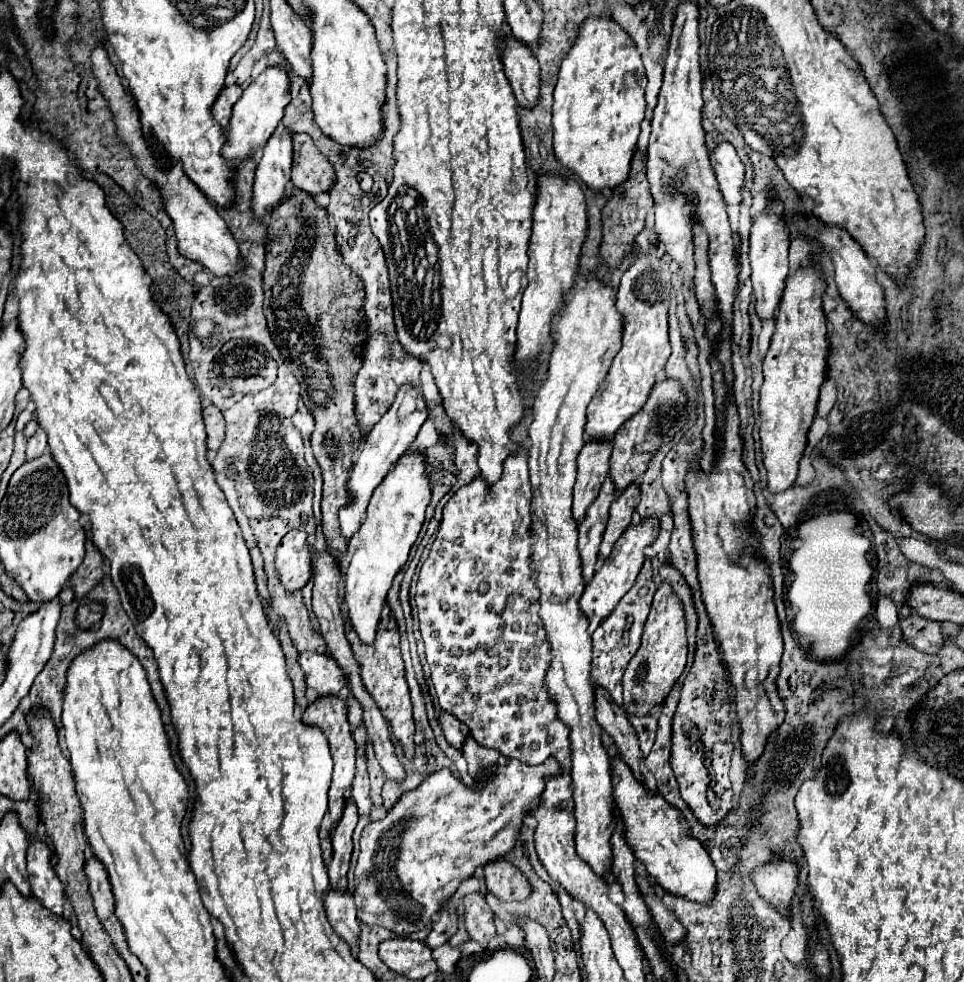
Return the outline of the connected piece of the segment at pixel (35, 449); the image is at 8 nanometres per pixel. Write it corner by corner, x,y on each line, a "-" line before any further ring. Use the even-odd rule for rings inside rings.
42,429
36,431
34,437
28,439
28,447
26,447
26,459
32,459
32,457
38,457
42,455
46,449
46,433

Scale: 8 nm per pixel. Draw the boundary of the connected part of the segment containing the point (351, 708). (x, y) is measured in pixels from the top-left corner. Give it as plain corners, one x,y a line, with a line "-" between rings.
348,695
346,703
348,703
348,721
350,721
350,727
352,729
362,727
362,707
358,705
358,701
354,701
354,695

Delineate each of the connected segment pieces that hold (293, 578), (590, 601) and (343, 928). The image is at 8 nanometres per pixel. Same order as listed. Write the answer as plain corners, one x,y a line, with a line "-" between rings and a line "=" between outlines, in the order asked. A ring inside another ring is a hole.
290,531
276,549
276,573
290,593
302,589
310,579
310,553
304,531
=
646,519
646,521
640,521
640,525
630,525
630,529
626,529
626,533
622,533
622,537
616,541
616,545
612,549
612,555
604,561
602,569
596,571
594,579
586,585
586,591
580,599
580,609
588,619
598,617
604,621
614,611
618,601
630,591
632,583
636,581
636,577
642,569
642,563
646,559
644,549
656,539
656,535
658,535
656,519
=
330,889
324,903
328,921
336,931
336,935
344,939
352,949
356,949
360,937
360,921
356,917
354,899
348,893
336,893

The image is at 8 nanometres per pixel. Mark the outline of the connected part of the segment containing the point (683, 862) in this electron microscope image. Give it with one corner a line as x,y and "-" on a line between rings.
610,753
610,761
614,767
614,777
618,783
614,785
614,801
620,809
624,823
624,837
630,845
636,859
646,865
648,875
668,893
682,895
690,901
710,901
716,885
716,867
704,851
702,843
698,843
690,833
680,831
680,823
684,817
678,809
674,809
658,791
650,791
642,781
630,773
628,765
614,753

